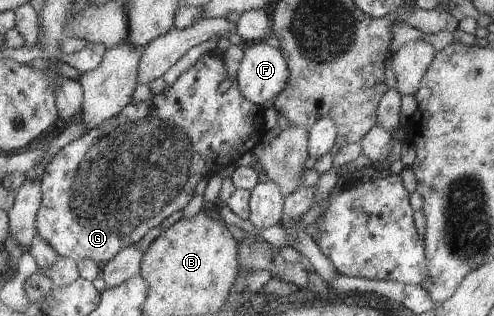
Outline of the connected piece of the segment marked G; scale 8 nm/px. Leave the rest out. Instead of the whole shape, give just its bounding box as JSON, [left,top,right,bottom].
[36,52,262,265]

